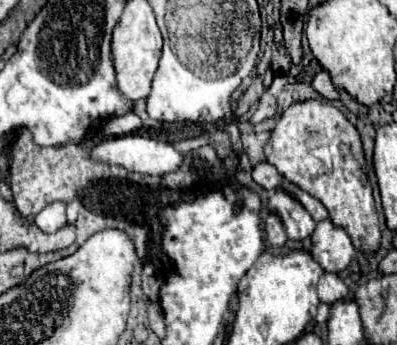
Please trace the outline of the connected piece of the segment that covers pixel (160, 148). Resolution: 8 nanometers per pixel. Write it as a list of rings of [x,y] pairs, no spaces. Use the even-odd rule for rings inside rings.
[[[137,134],[99,142],[91,150],[91,156],[95,160],[117,164],[131,172],[149,176],[165,176],[175,172],[183,160],[183,154],[173,144]]]

